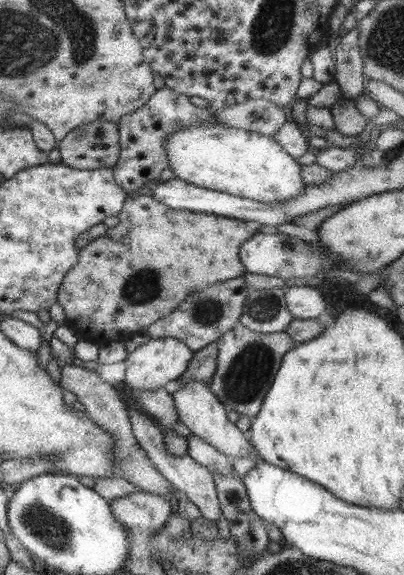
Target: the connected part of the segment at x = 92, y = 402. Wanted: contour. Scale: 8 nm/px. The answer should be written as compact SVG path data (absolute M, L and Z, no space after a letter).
M65 365L60 368L60 388L65 392L74 394L74 399L83 404L84 414L87 415L103 431L107 431L113 439L113 448L111 448L111 457L115 463L117 476L122 477L128 483L131 483L141 492L149 492L174 505L181 496L174 494L173 486L151 466L151 462L145 458L145 452L137 446L135 438L132 437L130 422L124 403L121 401L115 387L109 386L102 378L91 369Z

